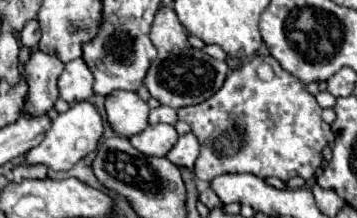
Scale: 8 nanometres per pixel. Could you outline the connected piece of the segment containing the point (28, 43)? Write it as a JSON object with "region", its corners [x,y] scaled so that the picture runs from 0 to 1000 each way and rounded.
{"region":[[[81,96],[81,106],[64,124],[64,142],[53,151],[59,206],[76,216],[76,225],[98,225],[104,197],[109,197],[109,170],[115,170],[115,151],[109,151],[104,96]]]}

